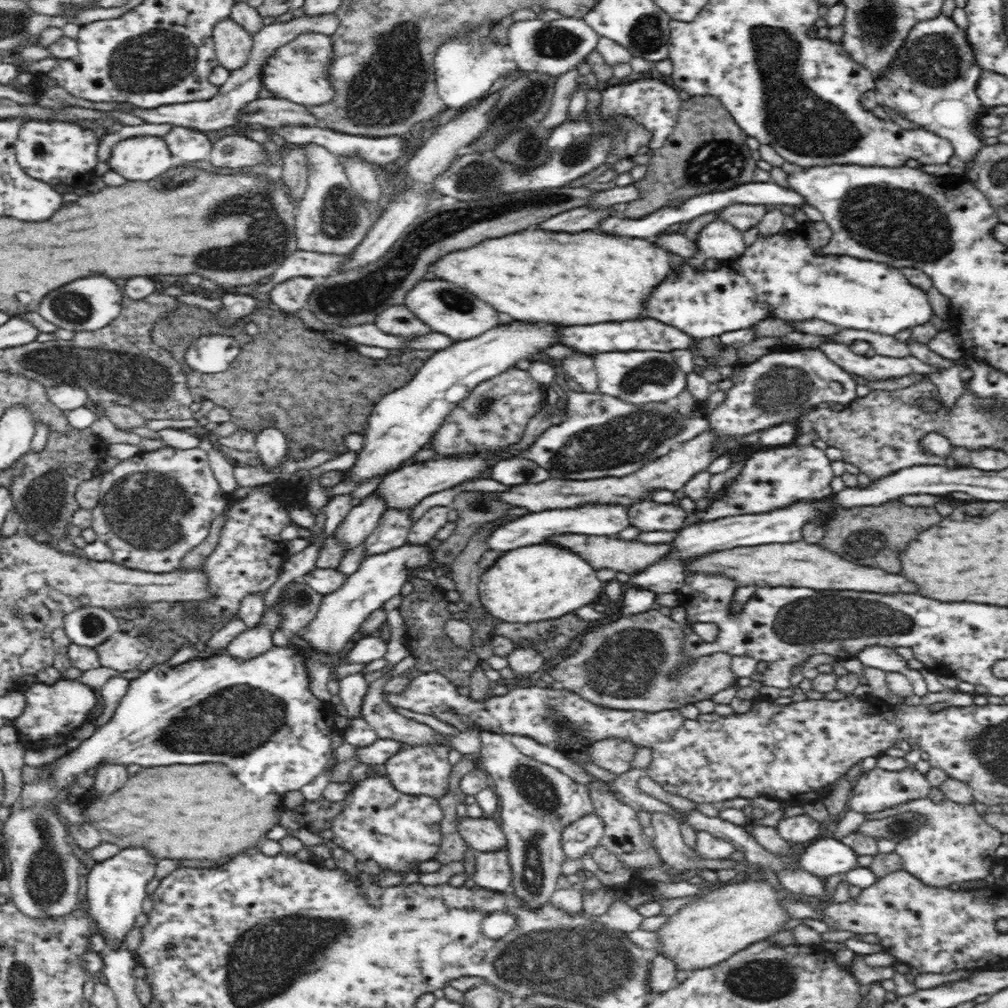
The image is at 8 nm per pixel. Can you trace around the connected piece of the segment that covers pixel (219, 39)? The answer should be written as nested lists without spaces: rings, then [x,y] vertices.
[[[224,18],[213,30],[218,64],[230,72],[242,68],[250,56],[253,36],[234,19]]]

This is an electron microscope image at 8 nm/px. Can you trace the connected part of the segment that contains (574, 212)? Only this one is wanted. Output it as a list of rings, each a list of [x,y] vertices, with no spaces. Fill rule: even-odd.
[[[572,208],[572,210],[566,210],[562,214],[556,214],[544,222],[540,222],[538,226],[540,228],[548,226],[548,230],[568,230],[570,234],[574,234],[576,230],[592,230],[608,214],[610,214],[610,210]]]

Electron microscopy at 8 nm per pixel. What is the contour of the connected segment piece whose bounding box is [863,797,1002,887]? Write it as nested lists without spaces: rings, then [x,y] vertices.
[[[930,798],[914,799],[904,804],[898,804],[894,808],[881,810],[880,812],[866,812],[864,819],[880,820],[888,816],[899,815],[906,811],[914,811],[924,815],[924,824],[912,833],[908,838],[901,839],[896,846],[895,853],[900,856],[903,869],[914,877],[920,879],[924,885],[933,887],[957,887],[963,882],[972,880],[983,880],[990,873],[990,866],[999,861],[996,857],[996,850],[1001,846],[1002,832],[994,828],[984,817],[974,809],[973,804],[958,804],[946,799],[942,804],[935,804]]]

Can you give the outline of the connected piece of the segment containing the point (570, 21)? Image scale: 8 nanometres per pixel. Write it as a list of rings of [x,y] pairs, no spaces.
[[[562,17],[549,22],[535,18],[512,23],[508,30],[508,40],[513,60],[520,70],[558,78],[569,70],[576,70],[586,56],[596,50],[600,37],[583,18]]]

